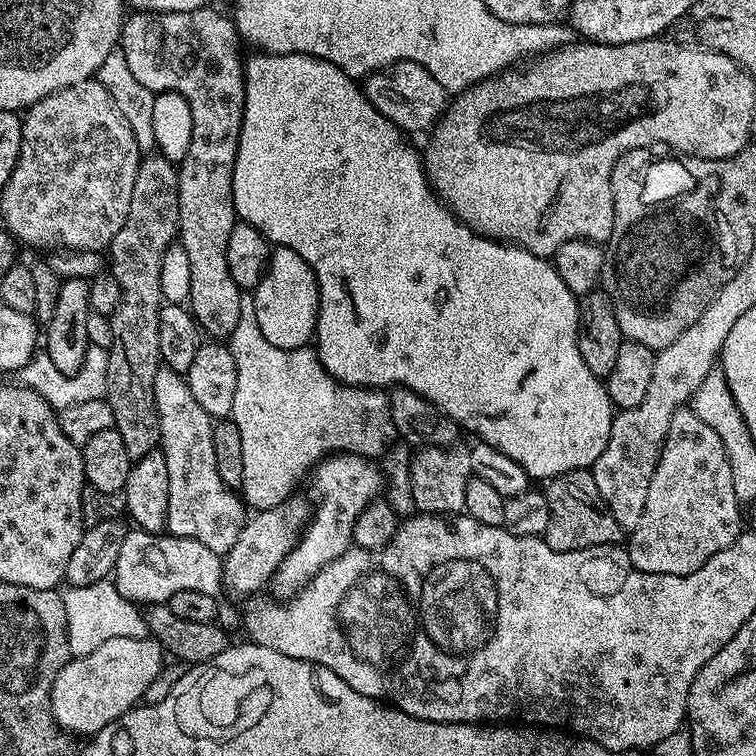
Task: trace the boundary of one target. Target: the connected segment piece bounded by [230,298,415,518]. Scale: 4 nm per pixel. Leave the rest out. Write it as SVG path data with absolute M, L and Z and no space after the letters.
M244 298L240 302L240 317L238 326L234 326L230 337L230 347L234 366L240 377L240 384L234 386L234 398L237 400L232 407L231 421L238 426L238 434L242 436L242 486L239 491L242 499L249 509L261 512L270 510L274 506L284 503L293 495L292 487L296 479L304 471L315 469L321 460L333 454L347 454L349 456L362 456L377 458L392 443L396 443L380 461L381 473L385 478L384 496L388 505L399 517L406 518L415 511L413 492L410 486L409 466L411 464L411 451L409 447L397 442L394 418L390 418L388 396L383 391L371 388L351 388L349 384L333 383L332 393L324 392L309 402L308 408L300 396L283 396L276 392L276 380L268 372L317 372L321 371L320 357L311 347L298 349L279 349L271 345L263 337L262 330L258 328L258 321L254 314L251 299Z

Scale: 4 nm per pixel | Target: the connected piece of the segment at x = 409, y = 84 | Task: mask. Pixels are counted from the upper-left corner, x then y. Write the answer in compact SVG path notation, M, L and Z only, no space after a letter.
M399 60L387 70L372 73L363 81L362 94L369 104L375 106L377 112L405 134L424 131L427 133L444 115L444 109L450 103L450 94L441 86L438 78L434 78L430 70L409 60Z

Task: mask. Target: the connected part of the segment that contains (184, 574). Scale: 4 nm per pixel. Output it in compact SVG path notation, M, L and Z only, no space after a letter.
M128 530L122 538L122 546L118 546L114 583L118 594L137 606L167 604L170 598L174 598L174 594L178 594L178 590L202 590L202 594L216 596L222 588L222 560L217 552L210 550L210 546L202 546L202 542L197 540L171 534Z

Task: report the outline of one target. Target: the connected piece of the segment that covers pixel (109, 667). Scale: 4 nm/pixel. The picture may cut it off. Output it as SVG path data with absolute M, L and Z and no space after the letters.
M144 634L110 638L106 642L102 642L102 646L98 646L90 654L69 659L68 665L54 678L50 694L52 716L55 718L57 726L62 732L69 733L76 738L95 736L107 724L114 722L122 714L126 714L143 701L146 688L158 678L165 665L164 647Z

